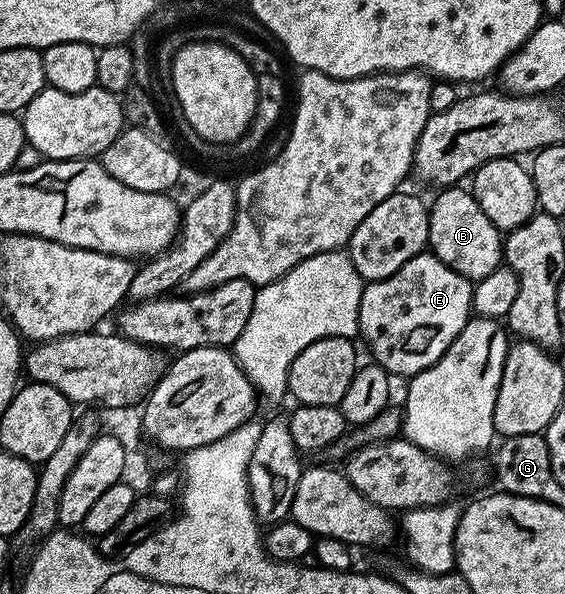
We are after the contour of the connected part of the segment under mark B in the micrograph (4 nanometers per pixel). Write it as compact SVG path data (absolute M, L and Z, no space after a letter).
M453 185L439 192L436 200L431 200L428 209L428 247L431 254L437 255L454 273L475 281L494 273L502 266L504 248L502 233L492 224L490 217L482 213L478 201L471 190Z

